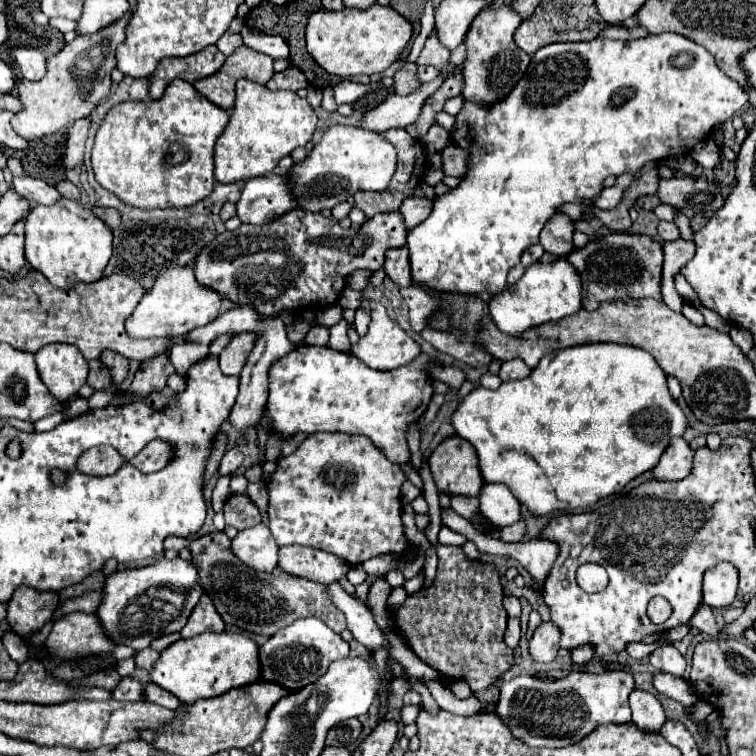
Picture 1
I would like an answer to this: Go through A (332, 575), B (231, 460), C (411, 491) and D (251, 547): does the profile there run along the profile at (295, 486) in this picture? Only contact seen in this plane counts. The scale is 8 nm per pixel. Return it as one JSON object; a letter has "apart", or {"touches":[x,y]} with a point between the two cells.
{"A":{"touches":[318,549]},"B":"apart","C":{"touches":[400,492]},"D":{"touches":[273,536]}}

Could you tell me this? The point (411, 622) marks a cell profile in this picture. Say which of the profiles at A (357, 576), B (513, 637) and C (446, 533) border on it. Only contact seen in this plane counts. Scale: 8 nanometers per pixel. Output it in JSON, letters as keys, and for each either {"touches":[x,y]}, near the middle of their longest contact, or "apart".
{"A":"apart","B":{"touches":[504,636]},"C":{"touches":[450,545]}}

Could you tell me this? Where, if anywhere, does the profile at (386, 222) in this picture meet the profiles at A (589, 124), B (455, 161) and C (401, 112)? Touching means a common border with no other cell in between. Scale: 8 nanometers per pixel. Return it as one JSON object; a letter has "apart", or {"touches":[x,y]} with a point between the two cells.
{"A":{"touches":[406,237]},"B":"apart","C":"apart"}

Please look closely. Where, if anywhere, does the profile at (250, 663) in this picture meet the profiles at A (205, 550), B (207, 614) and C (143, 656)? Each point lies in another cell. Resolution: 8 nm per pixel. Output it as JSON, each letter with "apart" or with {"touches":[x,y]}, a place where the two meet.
{"A":{"touches":[241,630]},"B":{"touches":[203,632]},"C":{"touches":[155,662]}}

